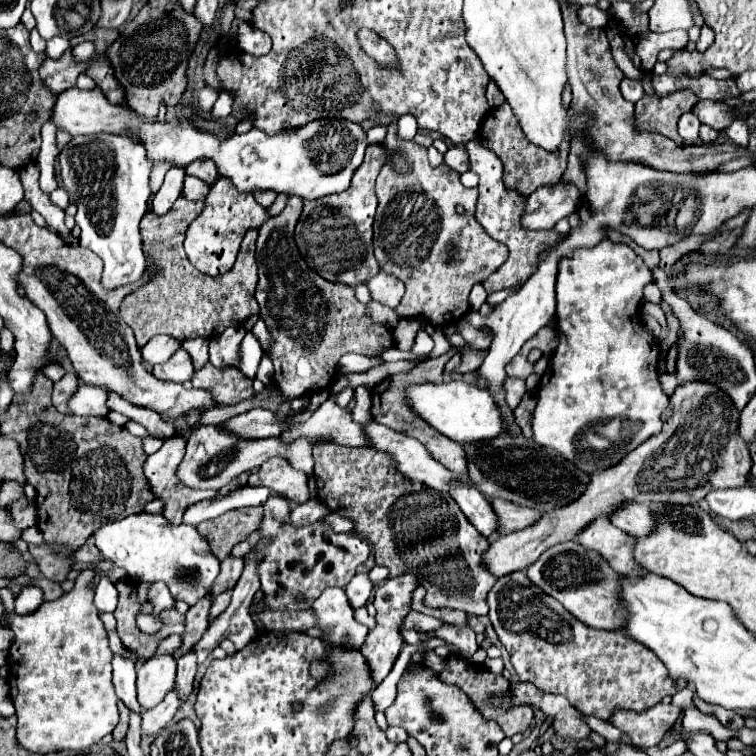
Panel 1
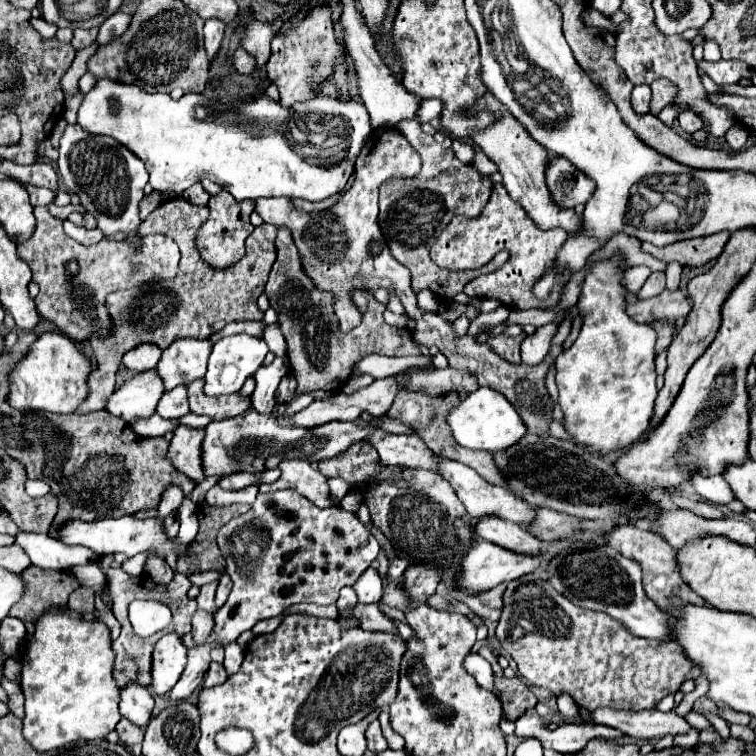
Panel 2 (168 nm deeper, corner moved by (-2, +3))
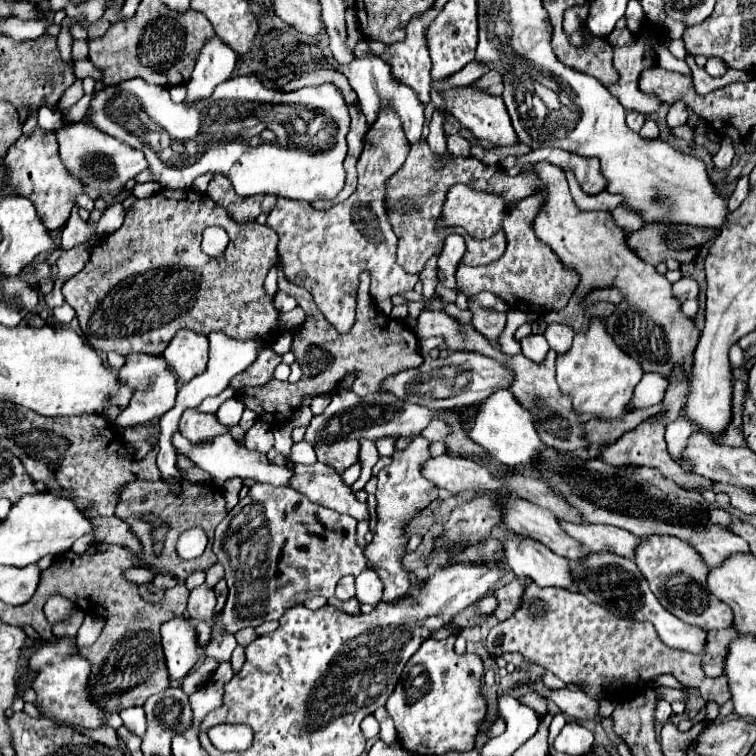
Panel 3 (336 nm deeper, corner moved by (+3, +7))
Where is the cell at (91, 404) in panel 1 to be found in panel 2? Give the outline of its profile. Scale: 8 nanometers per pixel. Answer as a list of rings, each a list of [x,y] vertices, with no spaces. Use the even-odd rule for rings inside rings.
[[[156,369],[136,373],[126,379],[120,389],[116,389],[116,393],[110,397],[106,411],[128,423],[152,417],[156,413],[156,403],[160,401],[164,391],[164,383]]]

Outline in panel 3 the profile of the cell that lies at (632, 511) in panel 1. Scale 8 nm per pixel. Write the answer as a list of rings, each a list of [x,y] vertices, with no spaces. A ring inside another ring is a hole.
[[[719,525],[693,533],[693,537],[687,539],[687,543],[705,559],[705,563],[709,567],[715,567],[717,563],[721,563],[721,559],[725,559],[725,555],[749,551],[749,545],[743,537],[735,535],[727,527],[719,527]]]

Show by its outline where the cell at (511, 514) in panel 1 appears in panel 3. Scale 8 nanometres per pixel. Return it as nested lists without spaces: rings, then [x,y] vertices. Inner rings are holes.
[[[559,521],[559,525],[567,535],[573,535],[573,539],[577,539],[583,547],[589,547],[589,551],[611,551],[633,559],[633,547],[637,547],[637,541],[641,541],[633,533],[613,525],[567,523],[567,521]]]

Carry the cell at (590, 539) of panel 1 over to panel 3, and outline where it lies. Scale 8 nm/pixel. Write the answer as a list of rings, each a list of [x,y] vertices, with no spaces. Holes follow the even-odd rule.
[[[649,535],[643,537],[635,547],[635,563],[643,577],[647,579],[653,595],[661,601],[665,609],[669,609],[675,617],[689,625],[697,625],[705,631],[709,629],[727,629],[733,623],[733,613],[729,605],[721,603],[717,597],[711,597],[705,587],[707,565],[703,559],[689,547],[689,543],[669,537],[669,535]]]

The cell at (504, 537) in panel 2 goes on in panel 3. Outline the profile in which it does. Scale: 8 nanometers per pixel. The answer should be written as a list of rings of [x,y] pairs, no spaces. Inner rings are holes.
[[[505,531],[503,559],[517,577],[529,577],[541,587],[571,587],[569,561],[555,555],[543,543]]]

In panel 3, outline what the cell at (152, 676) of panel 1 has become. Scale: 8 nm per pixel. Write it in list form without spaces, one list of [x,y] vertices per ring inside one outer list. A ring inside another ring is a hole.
[[[177,617],[161,627],[161,645],[169,681],[183,679],[197,663],[197,635],[187,617]]]

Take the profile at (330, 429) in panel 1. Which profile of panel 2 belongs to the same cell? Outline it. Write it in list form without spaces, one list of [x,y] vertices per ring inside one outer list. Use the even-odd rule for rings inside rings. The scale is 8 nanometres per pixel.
[[[376,429],[366,441],[370,441],[378,455],[380,463],[384,467],[400,465],[400,467],[412,467],[412,469],[434,469],[434,453],[422,443],[422,439],[414,435],[392,435],[382,429]]]

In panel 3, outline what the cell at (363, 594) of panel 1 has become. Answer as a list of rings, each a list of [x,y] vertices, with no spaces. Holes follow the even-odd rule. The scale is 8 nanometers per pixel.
[[[365,569],[355,579],[355,587],[357,587],[357,599],[359,599],[359,603],[377,605],[381,601],[383,583],[381,583],[381,579],[377,577],[377,573],[373,569]]]

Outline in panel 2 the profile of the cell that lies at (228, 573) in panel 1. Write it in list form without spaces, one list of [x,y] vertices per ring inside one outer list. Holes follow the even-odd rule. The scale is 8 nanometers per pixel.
[[[224,573],[224,575],[220,577],[220,585],[218,585],[218,591],[216,591],[216,609],[220,609],[220,607],[226,603],[230,589],[232,589],[232,581],[230,581],[230,577]]]

